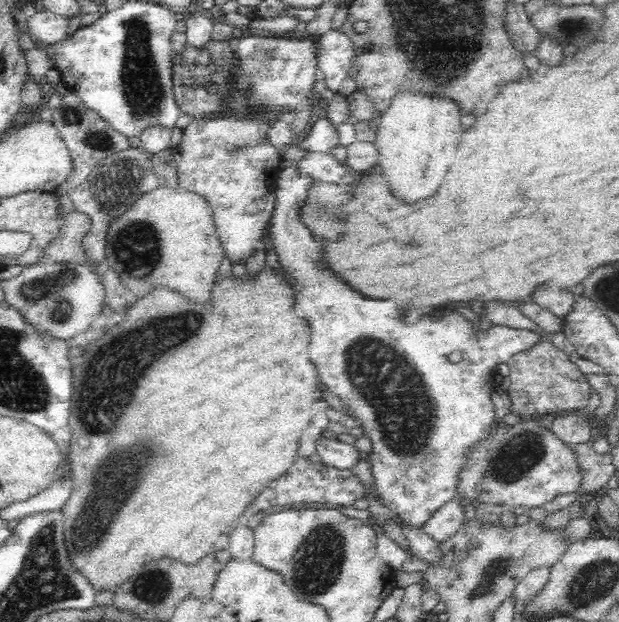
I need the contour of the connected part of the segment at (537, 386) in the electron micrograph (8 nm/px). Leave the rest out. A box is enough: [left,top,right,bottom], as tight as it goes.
[507,340,594,414]

